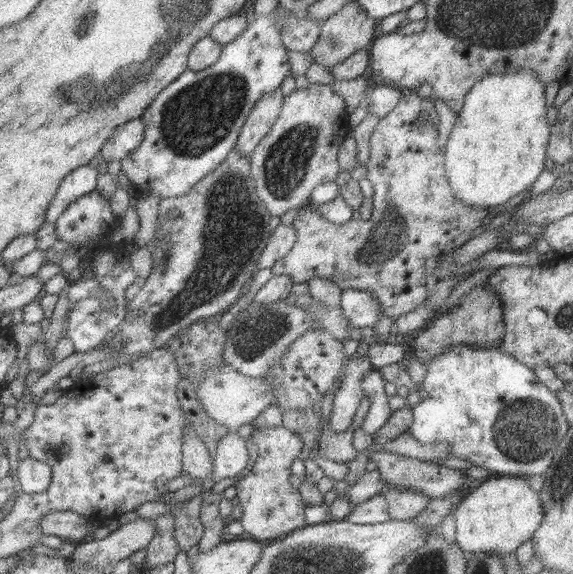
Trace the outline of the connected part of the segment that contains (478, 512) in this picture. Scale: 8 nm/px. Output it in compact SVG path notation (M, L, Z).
M491 475L475 483L452 510L455 517L454 542L468 555L478 551L506 554L517 549L520 543L532 537L543 519L543 508L538 492L531 490L528 480L520 476Z

